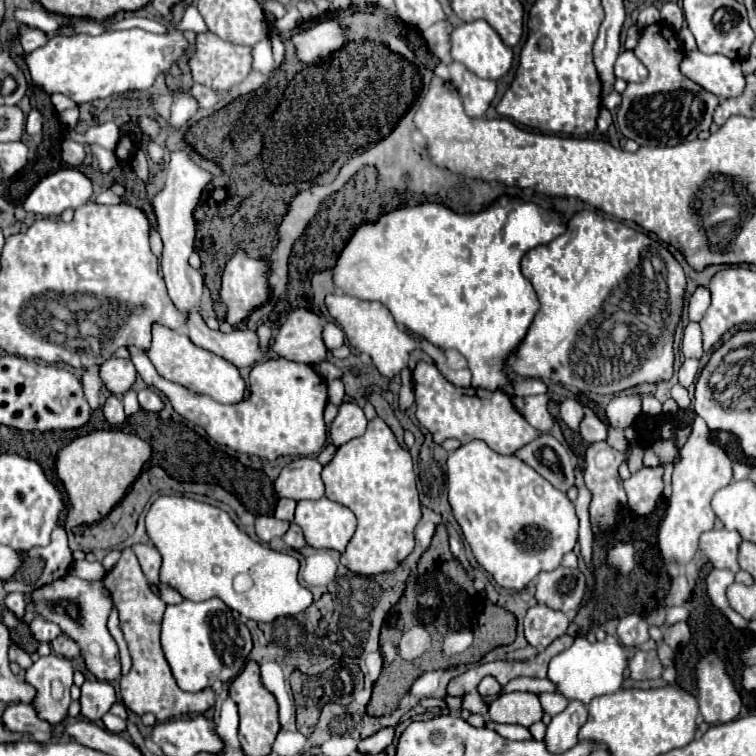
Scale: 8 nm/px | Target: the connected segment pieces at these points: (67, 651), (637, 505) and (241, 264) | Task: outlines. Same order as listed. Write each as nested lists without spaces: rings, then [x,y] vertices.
[[[66,634],[58,636],[56,640],[52,640],[50,646],[54,648],[56,654],[62,654],[62,656],[66,656],[66,658],[78,658],[78,656],[80,656],[78,644],[76,644],[72,638],[68,638]]]
[[[642,468],[636,474],[632,474],[632,478],[624,480],[624,490],[628,494],[628,506],[632,512],[636,512],[638,516],[648,516],[658,498],[662,496],[662,470],[660,468]]]
[[[238,250],[226,262],[224,276],[222,276],[222,288],[220,288],[220,300],[226,305],[226,321],[230,322],[232,326],[246,320],[252,310],[260,308],[270,298],[268,270],[270,270],[268,258],[250,258],[244,250]]]

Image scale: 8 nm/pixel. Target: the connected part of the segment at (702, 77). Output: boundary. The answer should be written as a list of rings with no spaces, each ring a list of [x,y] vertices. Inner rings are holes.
[[[700,50],[688,52],[680,64],[680,70],[684,76],[718,98],[740,96],[746,86],[740,62],[734,62],[722,54],[702,54]]]

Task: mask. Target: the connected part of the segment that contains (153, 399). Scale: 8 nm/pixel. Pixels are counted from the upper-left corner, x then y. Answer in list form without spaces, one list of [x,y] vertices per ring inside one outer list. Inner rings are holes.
[[[146,388],[146,390],[140,390],[138,392],[138,400],[140,400],[140,406],[148,412],[160,412],[164,408],[164,402],[162,398],[158,396],[158,392],[154,392],[152,388]]]

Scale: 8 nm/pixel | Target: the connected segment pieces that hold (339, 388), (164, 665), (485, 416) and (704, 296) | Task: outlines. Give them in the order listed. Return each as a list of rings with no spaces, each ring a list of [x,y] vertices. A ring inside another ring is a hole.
[[[330,380],[326,386],[328,386],[328,402],[340,406],[342,400],[344,400],[344,384],[342,384],[342,380]]]
[[[130,548],[122,550],[120,562],[114,566],[112,572],[104,576],[104,584],[110,590],[114,606],[120,614],[122,632],[132,656],[130,672],[120,678],[120,694],[122,694],[124,706],[138,716],[152,712],[158,722],[180,718],[184,714],[202,714],[208,708],[212,708],[216,700],[216,694],[212,688],[200,690],[200,692],[184,692],[176,686],[176,678],[172,678],[172,670],[160,646],[160,622],[162,622],[166,604],[152,592],[146,576],[142,574],[138,558]]]
[[[420,360],[412,370],[412,386],[416,394],[416,418],[426,430],[430,430],[434,442],[438,444],[446,438],[456,438],[462,444],[480,438],[500,454],[514,454],[542,434],[526,422],[526,418],[512,404],[510,394],[504,390],[458,388],[450,384],[434,364]]]
[[[698,288],[694,292],[694,296],[690,298],[690,306],[688,306],[688,320],[690,322],[700,322],[706,308],[710,304],[710,292],[706,288]]]

